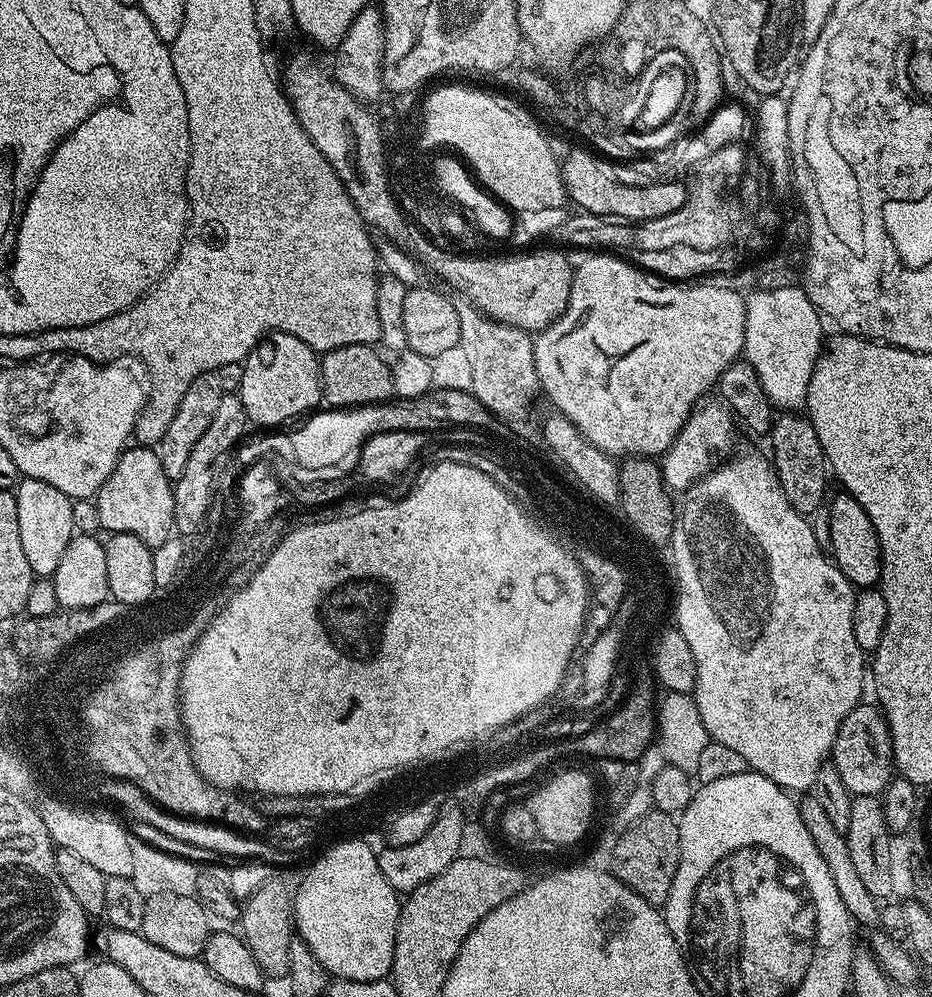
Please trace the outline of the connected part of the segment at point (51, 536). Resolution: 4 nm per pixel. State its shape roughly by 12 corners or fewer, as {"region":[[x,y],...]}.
{"region":[[17,483],[18,534],[33,577],[51,578],[74,535],[72,499]]}

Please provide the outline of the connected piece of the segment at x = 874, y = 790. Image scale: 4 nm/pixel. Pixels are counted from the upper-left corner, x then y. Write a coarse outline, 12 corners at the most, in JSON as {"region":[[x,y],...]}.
{"region":[[875,703],[846,714],[830,762],[853,796],[894,776],[888,719]]}

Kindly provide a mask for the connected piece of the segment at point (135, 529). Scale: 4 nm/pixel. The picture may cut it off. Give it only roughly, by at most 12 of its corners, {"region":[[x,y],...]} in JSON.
{"region":[[153,447],[126,448],[95,496],[101,529],[171,539],[173,483]]}

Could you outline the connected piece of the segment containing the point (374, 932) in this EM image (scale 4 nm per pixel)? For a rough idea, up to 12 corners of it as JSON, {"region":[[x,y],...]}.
{"region":[[370,846],[313,859],[294,928],[341,980],[393,971],[401,901]]}

